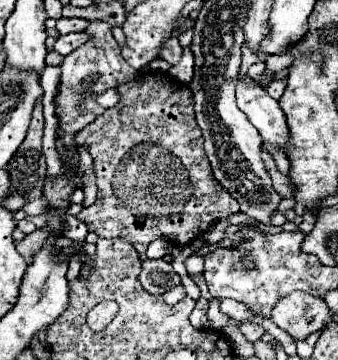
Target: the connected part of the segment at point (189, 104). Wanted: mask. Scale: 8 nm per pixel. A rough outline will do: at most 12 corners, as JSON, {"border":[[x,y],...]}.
{"border":[[146,72],[76,134],[78,218],[138,252],[240,212],[186,84]]}

